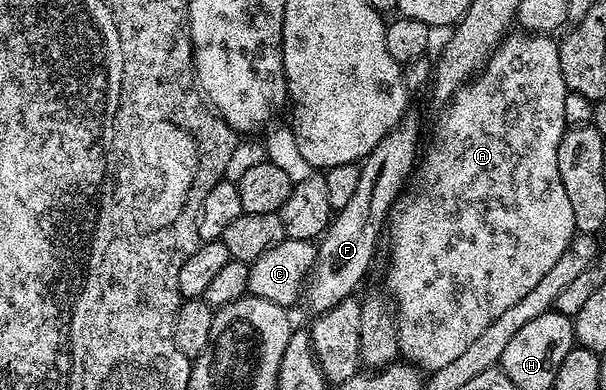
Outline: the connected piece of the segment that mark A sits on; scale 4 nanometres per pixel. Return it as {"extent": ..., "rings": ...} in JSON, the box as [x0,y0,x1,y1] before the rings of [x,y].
{"extent":[387,34,577,374],"rings":[[[548,34],[512,35],[504,36],[493,48],[492,55],[488,57],[483,68],[443,105],[441,112],[444,113],[436,124],[436,137],[433,138],[428,153],[425,156],[423,153],[418,164],[420,180],[424,185],[413,196],[405,195],[390,213],[392,257],[388,260],[387,295],[394,301],[394,308],[398,313],[400,356],[428,374],[442,370],[442,366],[454,362],[454,358],[459,358],[474,343],[474,338],[478,338],[478,334],[482,334],[482,330],[486,330],[486,326],[494,322],[494,318],[501,316],[521,298],[526,298],[526,294],[530,294],[530,290],[534,290],[534,286],[538,286],[538,282],[553,268],[554,262],[562,258],[562,254],[568,249],[568,243],[577,235],[570,197],[566,194],[566,186],[562,186],[562,178],[558,174],[558,142],[562,142],[562,134],[566,130],[565,103],[569,94],[562,78],[560,50],[557,41]]]}

